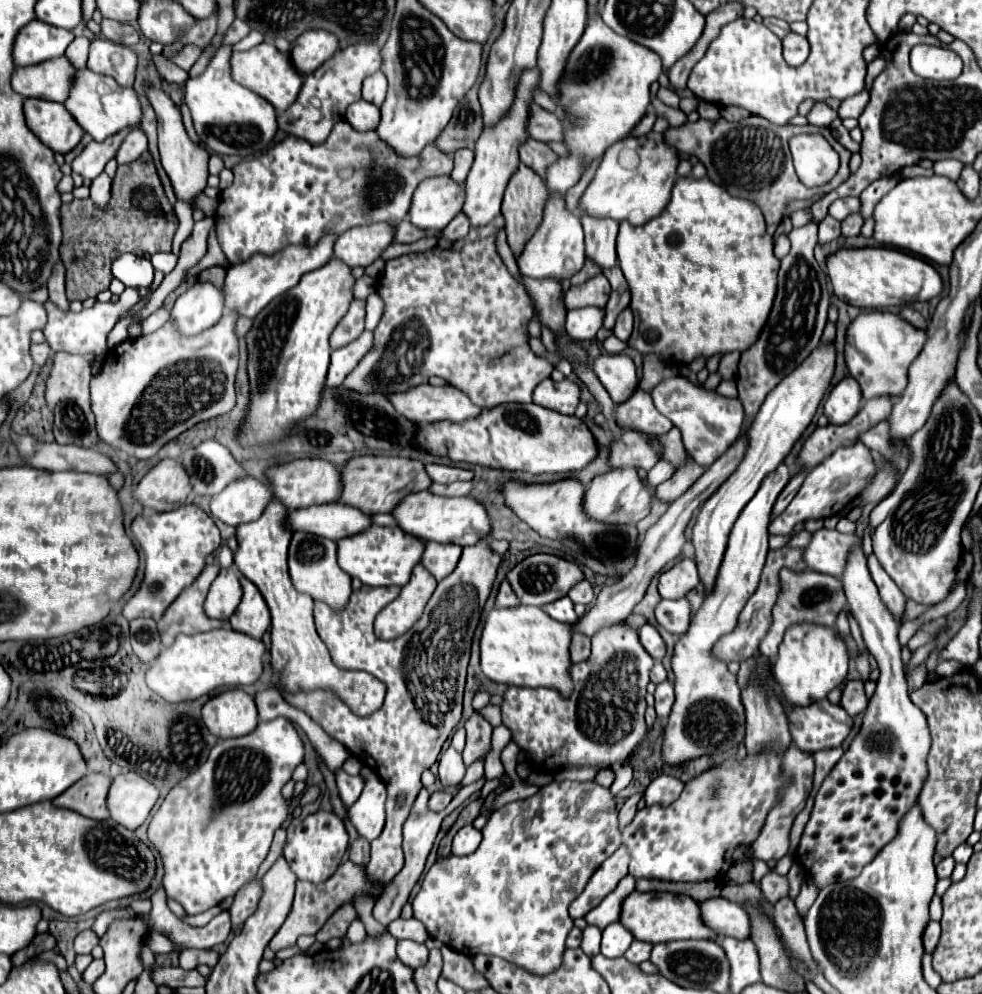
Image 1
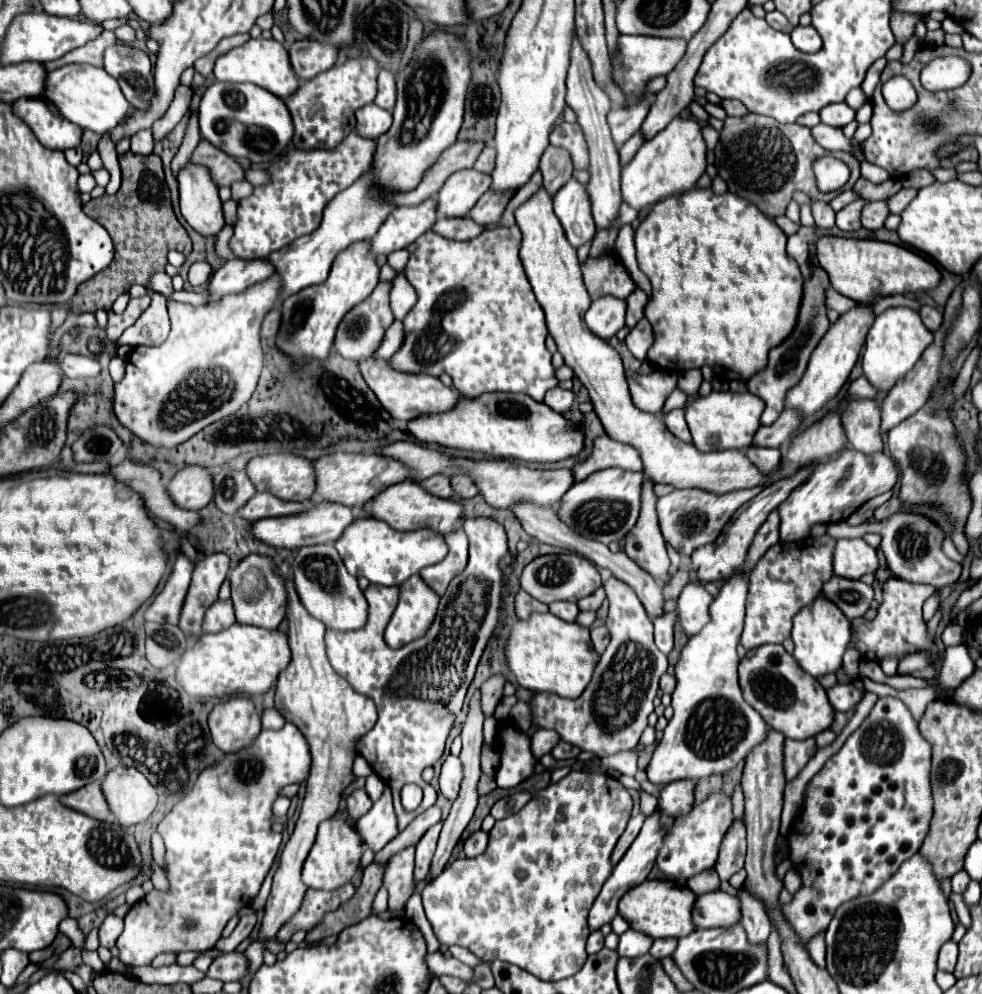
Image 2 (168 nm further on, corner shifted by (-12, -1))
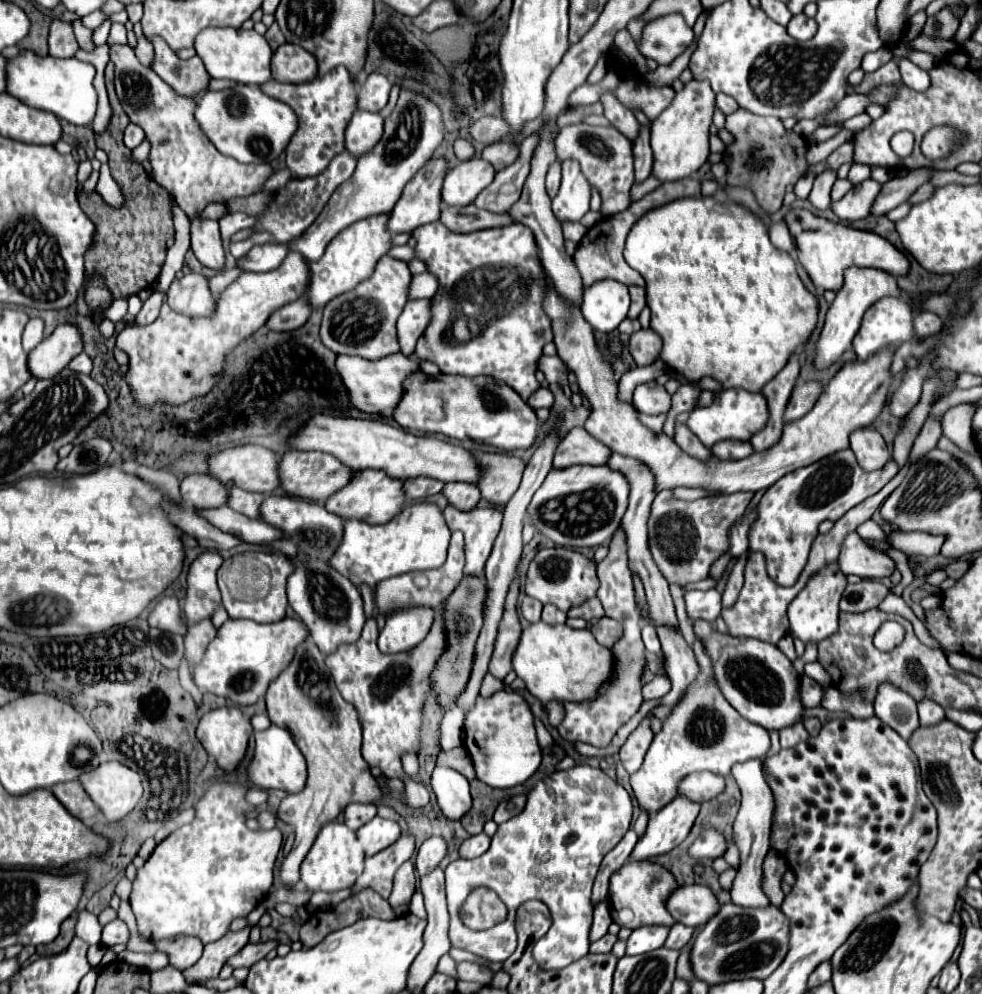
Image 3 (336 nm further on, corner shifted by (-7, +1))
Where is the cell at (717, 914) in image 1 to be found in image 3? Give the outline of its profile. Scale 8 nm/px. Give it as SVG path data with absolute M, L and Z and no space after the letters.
M691 884L691 886L679 886L669 896L667 906L677 922L699 928L715 916L715 912L719 910L719 900L707 886Z

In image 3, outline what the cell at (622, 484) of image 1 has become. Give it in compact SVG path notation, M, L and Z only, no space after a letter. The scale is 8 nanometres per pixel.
M571 466L565 470L551 470L543 486L535 492L527 516L537 532L547 536L559 546L583 548L601 546L617 532L621 518L627 510L629 482L621 472L609 466Z

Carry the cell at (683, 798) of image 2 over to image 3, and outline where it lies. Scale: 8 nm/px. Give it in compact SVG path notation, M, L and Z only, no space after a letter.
M695 772L679 782L677 794L687 796L691 802L705 802L723 792L723 788L725 788L723 776L711 772Z

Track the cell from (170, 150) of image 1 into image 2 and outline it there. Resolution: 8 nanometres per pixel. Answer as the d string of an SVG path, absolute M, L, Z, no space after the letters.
M186 164L178 174L180 212L186 222L202 236L216 236L224 228L222 202L218 188L202 166Z

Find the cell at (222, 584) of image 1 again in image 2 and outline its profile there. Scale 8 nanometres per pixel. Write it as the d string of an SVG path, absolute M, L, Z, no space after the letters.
M216 600L204 616L204 624L202 624L202 634L216 634L222 632L226 628L230 628L232 624L236 624L236 616L234 616L234 608L230 604L230 600L222 602Z

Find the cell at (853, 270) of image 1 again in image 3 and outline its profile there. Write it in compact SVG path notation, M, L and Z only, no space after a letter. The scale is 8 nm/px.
M795 208L785 218L791 236L795 238L797 250L799 250L799 262L807 270L809 278L815 286L821 286L823 290L837 292L843 286L843 272L847 268L877 268L883 272L889 272L893 276L905 276L911 270L911 264L903 252L899 252L891 242L885 238L873 234L855 230L843 224L835 224L831 220L813 216L807 210Z

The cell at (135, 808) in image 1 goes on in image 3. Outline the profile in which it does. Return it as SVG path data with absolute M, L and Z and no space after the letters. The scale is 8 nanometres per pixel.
M103 762L91 772L85 772L79 782L109 822L131 814L143 796L139 772L121 762Z

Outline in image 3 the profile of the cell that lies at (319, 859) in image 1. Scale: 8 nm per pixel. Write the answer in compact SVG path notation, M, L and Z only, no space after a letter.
M329 822L321 828L321 832L317 834L309 854L305 856L303 864L301 864L301 882L311 890L323 890L323 892L335 892L335 890L343 890L343 888L351 888L357 880L357 876L363 872L363 848L355 836L355 832L351 828L347 828L345 824L339 822Z

